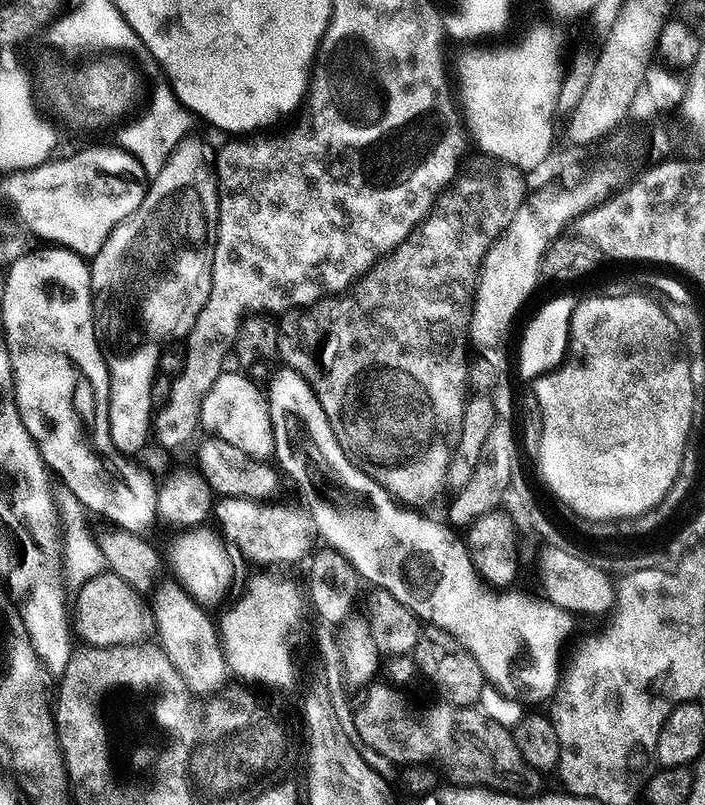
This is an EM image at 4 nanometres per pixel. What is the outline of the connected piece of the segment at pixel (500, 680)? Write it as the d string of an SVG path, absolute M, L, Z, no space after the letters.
M399 506L396 510L396 516L372 516L372 520L364 520L364 528L324 528L318 534L319 539L323 541L329 548L333 548L338 554L342 554L352 565L361 581L372 583L376 588L384 588L390 594L394 594L394 598L398 598L398 602L402 602L402 606L406 606L413 614L417 616L425 625L446 630L450 634L454 634L454 638L458 638L458 642L462 642L462 646L466 646L466 650L470 650L470 654L477 660L478 666L484 671L484 679L489 685L492 684L504 696L517 696L520 700L545 700L551 701L555 697L558 689L562 684L562 668L560 672L560 656L558 654L558 642L560 640L560 626L563 617L553 605L546 605L531 600L524 592L516 592L517 590L497 590L481 580L480 575L476 572L476 567L472 565L472 559L468 557L468 550L463 539L456 540L456 536L451 527L439 524L436 520L427 520L424 514L413 510L407 506Z

